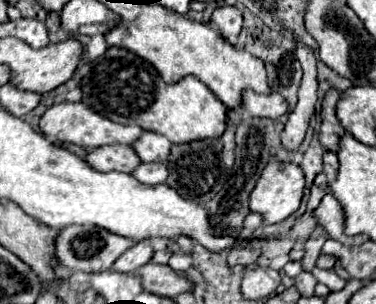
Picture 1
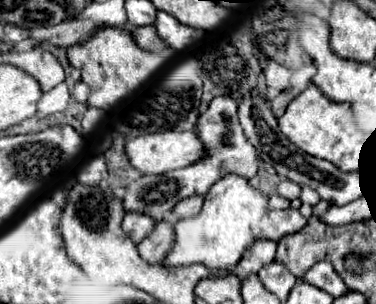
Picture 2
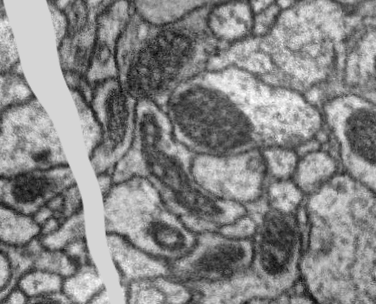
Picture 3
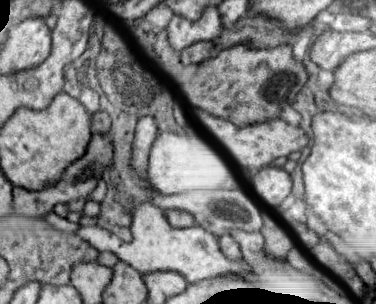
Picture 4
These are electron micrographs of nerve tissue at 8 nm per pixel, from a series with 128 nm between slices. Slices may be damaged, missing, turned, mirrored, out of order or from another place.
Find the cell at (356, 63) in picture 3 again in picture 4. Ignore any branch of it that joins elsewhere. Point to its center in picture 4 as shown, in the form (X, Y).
(333, 48)

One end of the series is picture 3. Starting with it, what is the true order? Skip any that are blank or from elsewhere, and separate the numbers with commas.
3, 2, 4, 1

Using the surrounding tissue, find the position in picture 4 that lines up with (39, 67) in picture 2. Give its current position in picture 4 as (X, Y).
(342, 54)

